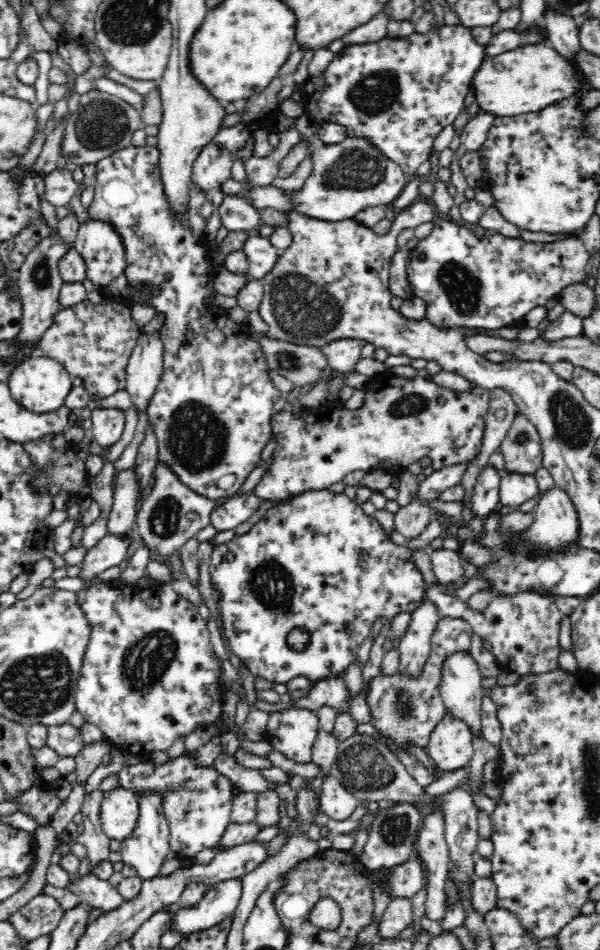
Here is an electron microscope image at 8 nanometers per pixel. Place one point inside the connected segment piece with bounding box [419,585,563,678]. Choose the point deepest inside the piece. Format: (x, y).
(523, 630)

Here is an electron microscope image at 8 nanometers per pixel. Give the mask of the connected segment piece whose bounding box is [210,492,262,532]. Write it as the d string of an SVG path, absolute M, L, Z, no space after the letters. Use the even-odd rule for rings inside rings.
M250 493L234 497L212 510L211 523L217 531L232 530L238 524L244 524L262 504L262 499Z

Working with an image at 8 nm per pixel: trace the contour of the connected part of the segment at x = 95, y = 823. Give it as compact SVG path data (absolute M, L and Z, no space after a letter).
M96 789L86 793L80 807L83 818L84 832L74 842L81 842L87 848L87 857L90 859L91 868L98 862L109 860L110 837L103 831L100 820L100 804L103 800L103 791Z

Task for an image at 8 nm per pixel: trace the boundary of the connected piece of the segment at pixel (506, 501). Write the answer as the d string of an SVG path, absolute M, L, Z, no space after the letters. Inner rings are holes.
M506 474L501 480L499 499L501 506L515 507L530 498L537 499L540 489L534 475Z

